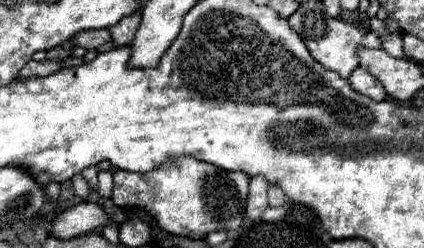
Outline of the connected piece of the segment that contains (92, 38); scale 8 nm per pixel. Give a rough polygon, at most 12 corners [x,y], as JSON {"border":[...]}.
{"border":[[105,28],[85,30],[71,38],[75,46],[95,50],[111,40]]}

